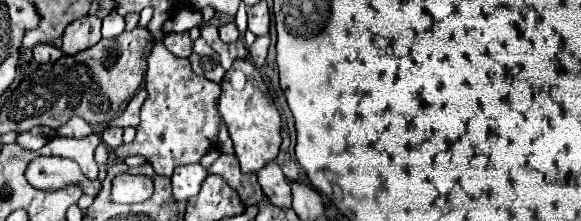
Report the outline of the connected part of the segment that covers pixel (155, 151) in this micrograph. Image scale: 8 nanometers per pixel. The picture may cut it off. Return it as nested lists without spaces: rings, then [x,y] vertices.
[[[161,42],[153,46],[153,52],[147,62],[149,62],[145,74],[147,100],[143,102],[141,108],[141,124],[137,128],[137,136],[129,146],[121,144],[121,148],[113,152],[119,160],[125,160],[131,154],[141,154],[145,156],[147,162],[151,162],[157,174],[171,176],[175,166],[195,164],[207,152],[219,146],[217,136],[221,116],[215,102],[221,94],[221,86],[211,80],[203,80],[203,76],[197,76],[191,70],[187,58],[173,56]]]

